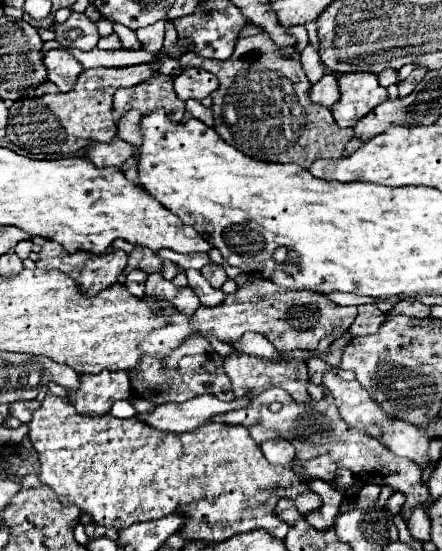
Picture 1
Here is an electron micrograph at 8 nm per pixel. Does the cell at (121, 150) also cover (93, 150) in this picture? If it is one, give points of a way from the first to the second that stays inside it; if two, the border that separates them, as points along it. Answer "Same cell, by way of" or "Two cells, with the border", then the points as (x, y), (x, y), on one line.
Same cell, by way of (107, 151)

